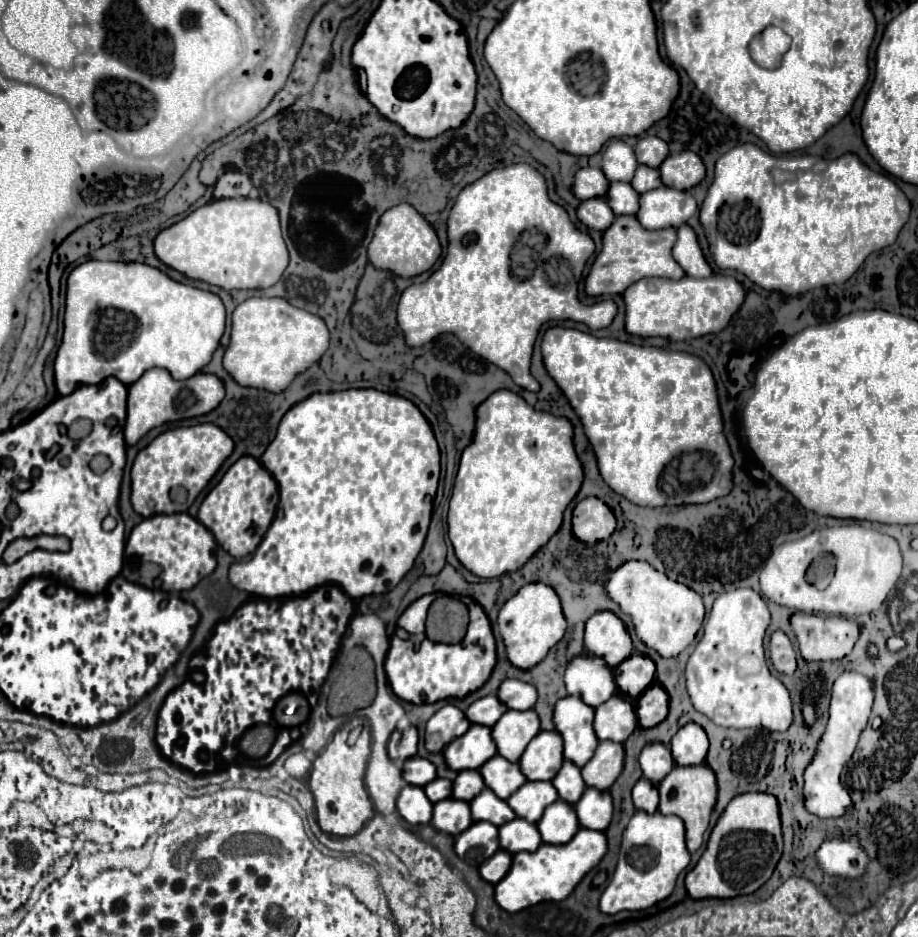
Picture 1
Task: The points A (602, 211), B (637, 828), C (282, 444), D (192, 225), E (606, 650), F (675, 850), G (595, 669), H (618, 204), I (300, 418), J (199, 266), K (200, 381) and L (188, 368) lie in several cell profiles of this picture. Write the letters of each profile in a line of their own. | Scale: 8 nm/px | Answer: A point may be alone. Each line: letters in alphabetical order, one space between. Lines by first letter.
A
B F
C I
D J
E
G
H
K
L

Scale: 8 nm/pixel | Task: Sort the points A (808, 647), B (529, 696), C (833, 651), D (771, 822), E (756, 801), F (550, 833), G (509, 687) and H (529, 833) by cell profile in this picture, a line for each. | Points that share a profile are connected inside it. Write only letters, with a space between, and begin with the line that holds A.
A C
B G
D E
F
H

